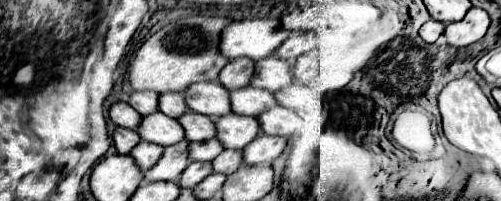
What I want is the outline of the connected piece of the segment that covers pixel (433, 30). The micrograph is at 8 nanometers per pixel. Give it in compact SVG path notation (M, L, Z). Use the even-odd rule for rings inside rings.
M434 19L426 21L422 27L420 27L420 37L426 41L426 43L436 43L440 37L442 37L442 31L444 31L444 23L438 23Z

